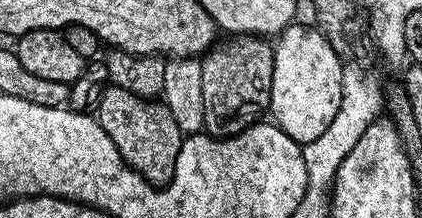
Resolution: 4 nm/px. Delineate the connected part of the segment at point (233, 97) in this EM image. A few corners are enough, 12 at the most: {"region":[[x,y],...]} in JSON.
{"region":[[234,35],[201,58],[204,129],[267,116],[274,45]]}

